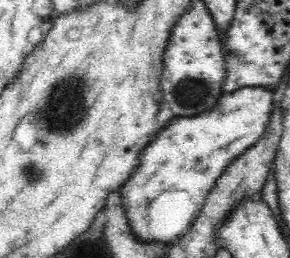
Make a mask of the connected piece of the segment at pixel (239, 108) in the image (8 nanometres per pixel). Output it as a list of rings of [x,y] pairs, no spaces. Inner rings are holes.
[[[248,88],[242,90],[234,90],[232,94],[224,94],[220,98],[220,102],[212,110],[206,110],[205,113],[197,114],[189,117],[174,116],[169,120],[168,126],[161,129],[151,140],[146,151],[142,152],[140,162],[134,169],[130,178],[121,187],[122,205],[130,223],[130,229],[136,233],[136,237],[142,241],[150,240],[150,226],[162,226],[164,220],[164,212],[160,212],[160,206],[164,206],[162,202],[158,202],[158,214],[150,214],[150,206],[152,202],[172,198],[176,202],[176,210],[180,210],[176,214],[176,220],[184,220],[182,230],[185,233],[193,222],[197,219],[198,213],[203,209],[203,204],[208,193],[216,184],[217,178],[226,170],[229,162],[239,157],[250,146],[254,146],[257,140],[264,134],[266,124],[268,124],[268,116],[272,110],[272,94],[266,92],[264,88]]]

